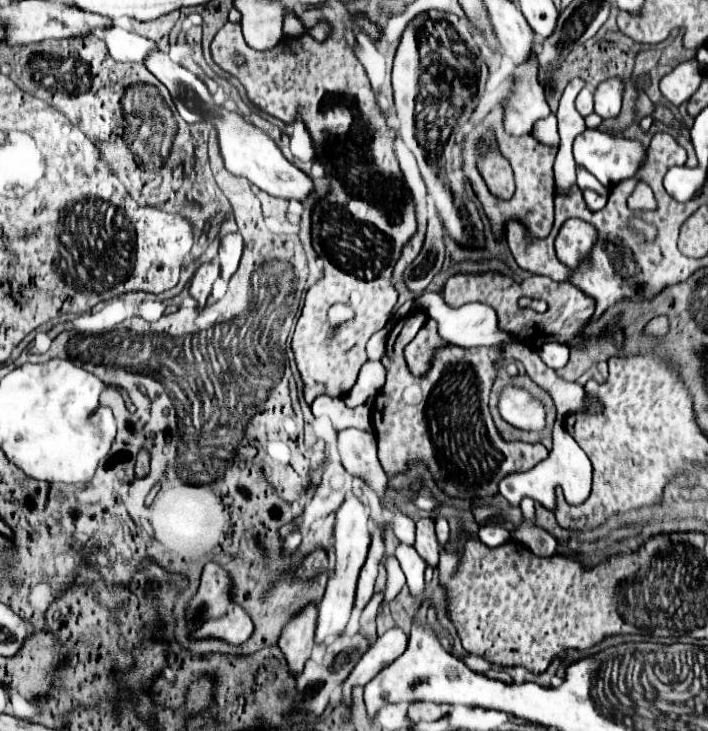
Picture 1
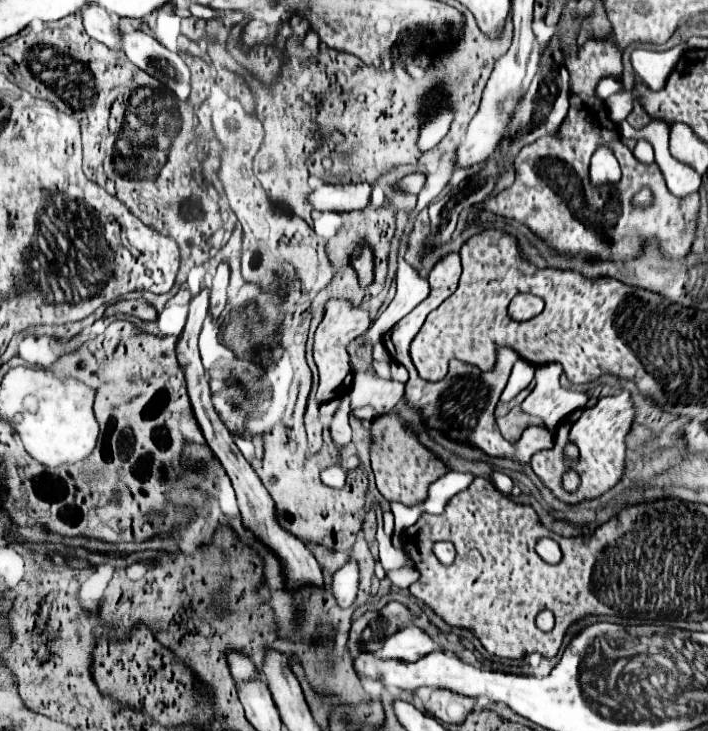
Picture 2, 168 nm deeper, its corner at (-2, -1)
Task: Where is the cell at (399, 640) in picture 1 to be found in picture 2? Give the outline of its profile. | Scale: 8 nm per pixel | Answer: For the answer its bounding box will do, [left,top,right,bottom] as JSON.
[377,627,439,661]

